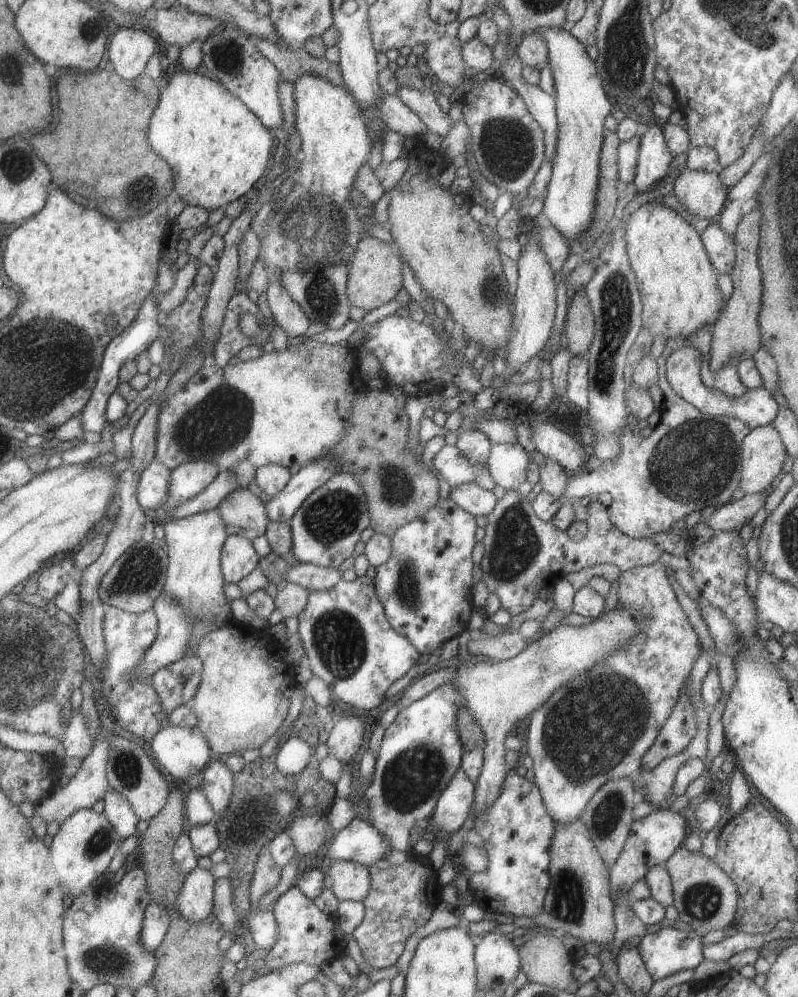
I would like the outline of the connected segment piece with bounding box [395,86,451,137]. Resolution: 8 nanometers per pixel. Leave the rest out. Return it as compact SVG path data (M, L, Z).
M397 86L395 95L423 122L423 125L431 133L442 137L447 134L451 126L451 119L447 113L441 112L433 90L419 91L407 88L407 86Z

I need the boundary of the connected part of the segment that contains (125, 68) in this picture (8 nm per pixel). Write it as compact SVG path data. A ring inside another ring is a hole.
M119 27L107 44L107 56L114 72L121 79L129 80L143 74L155 48L156 42L145 28Z

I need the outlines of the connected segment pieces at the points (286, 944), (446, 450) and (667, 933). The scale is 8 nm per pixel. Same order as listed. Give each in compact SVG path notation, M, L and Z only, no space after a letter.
M295 884L270 906L276 923L277 940L271 946L267 956L263 958L270 969L277 969L294 963L304 963L308 966L321 967L334 960L344 952L344 935L339 930L339 924L333 915L323 914L313 900L301 893Z
M444 445L435 454L432 466L447 482L450 490L453 490L453 486L463 486L467 482L489 491L496 486L487 466L471 464L455 446Z
M670 926L662 927L653 934L645 934L636 949L653 981L679 971L694 970L703 960L700 937L694 931L683 932Z

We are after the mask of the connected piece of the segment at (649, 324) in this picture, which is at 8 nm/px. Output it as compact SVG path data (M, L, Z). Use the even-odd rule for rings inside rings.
M651 200L631 212L624 220L625 250L627 260L636 279L636 286L641 296L641 326L648 330L652 337L677 338L691 336L705 324L711 325L723 312L726 304L717 290L718 273L709 263L707 254L701 244L700 236L671 208L663 206L657 200Z

